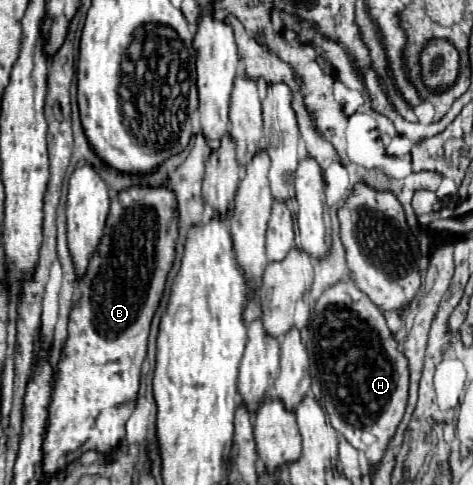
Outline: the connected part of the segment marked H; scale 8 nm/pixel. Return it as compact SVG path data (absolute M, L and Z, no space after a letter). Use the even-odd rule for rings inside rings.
M339 282L323 292L313 310L311 330L313 330L313 352L311 352L313 394L321 404L321 408L327 412L331 426L341 436L345 436L349 444L365 452L371 464L377 464L383 458L383 452L405 414L407 388L409 388L407 358L403 352L397 350L397 342L391 330L387 328L381 310L353 282Z

